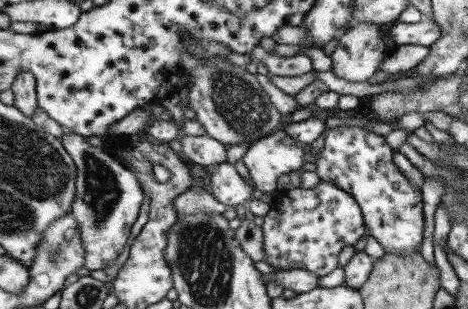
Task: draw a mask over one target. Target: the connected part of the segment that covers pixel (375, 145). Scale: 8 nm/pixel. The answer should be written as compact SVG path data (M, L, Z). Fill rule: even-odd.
M334 127L328 129L324 137L324 147L319 157L315 160L316 172L324 181L331 181L339 185L354 196L354 199L363 209L365 225L386 252L395 254L413 254L420 250L422 239L424 239L424 203L419 187L415 187L411 181L404 176L404 172L396 166L395 150L388 145L382 135L370 133L360 127Z

